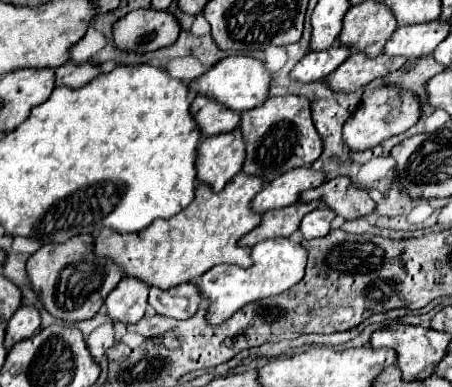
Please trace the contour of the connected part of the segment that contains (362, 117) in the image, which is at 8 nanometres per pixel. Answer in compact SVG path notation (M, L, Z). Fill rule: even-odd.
M377 87L375 91L365 91L357 113L353 113L353 117L349 117L343 125L343 141L351 151L371 149L375 145L381 145L385 139L407 131L411 125L417 123L419 115L419 103L407 91L395 87Z

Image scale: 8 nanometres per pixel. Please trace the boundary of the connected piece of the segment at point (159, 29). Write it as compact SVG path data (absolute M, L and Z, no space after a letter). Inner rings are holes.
M137 9L113 23L113 43L121 51L151 53L175 43L179 23L167 11Z

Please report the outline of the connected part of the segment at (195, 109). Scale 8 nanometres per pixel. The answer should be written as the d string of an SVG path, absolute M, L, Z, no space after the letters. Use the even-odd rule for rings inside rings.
M195 97L191 103L191 117L201 129L203 137L229 133L239 125L239 115L209 97Z

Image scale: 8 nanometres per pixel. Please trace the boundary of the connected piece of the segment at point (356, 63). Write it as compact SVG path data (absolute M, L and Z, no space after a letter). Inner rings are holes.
M353 53L345 63L341 63L331 75L325 77L325 83L333 93L353 93L373 79L381 79L399 67L403 67L405 57L385 57L385 53L377 55L375 59L357 57Z

